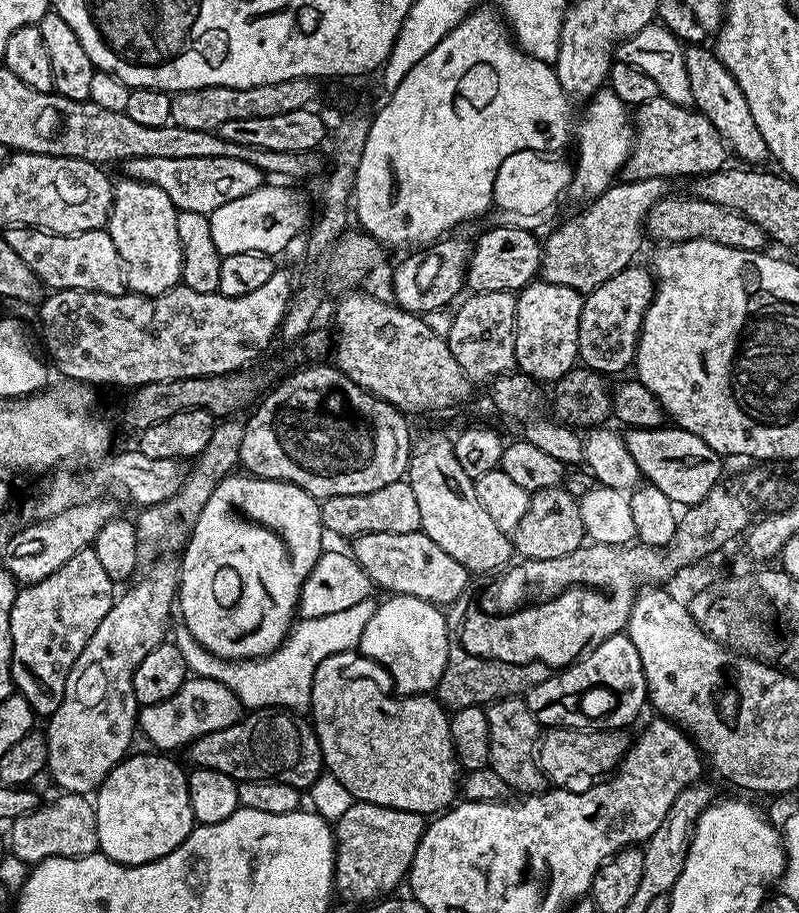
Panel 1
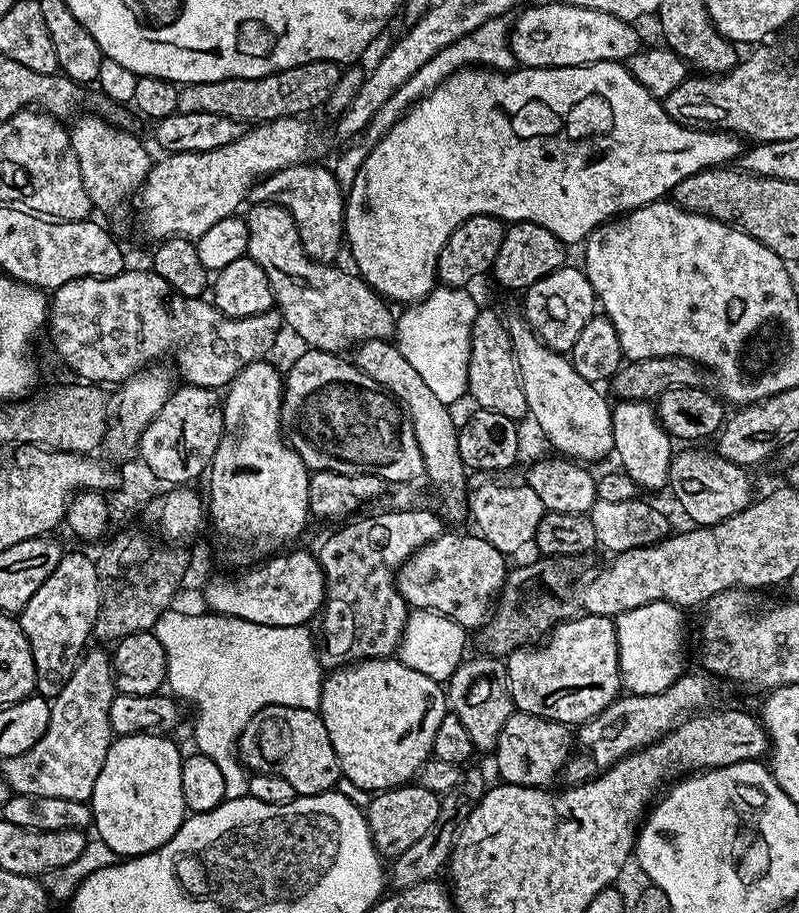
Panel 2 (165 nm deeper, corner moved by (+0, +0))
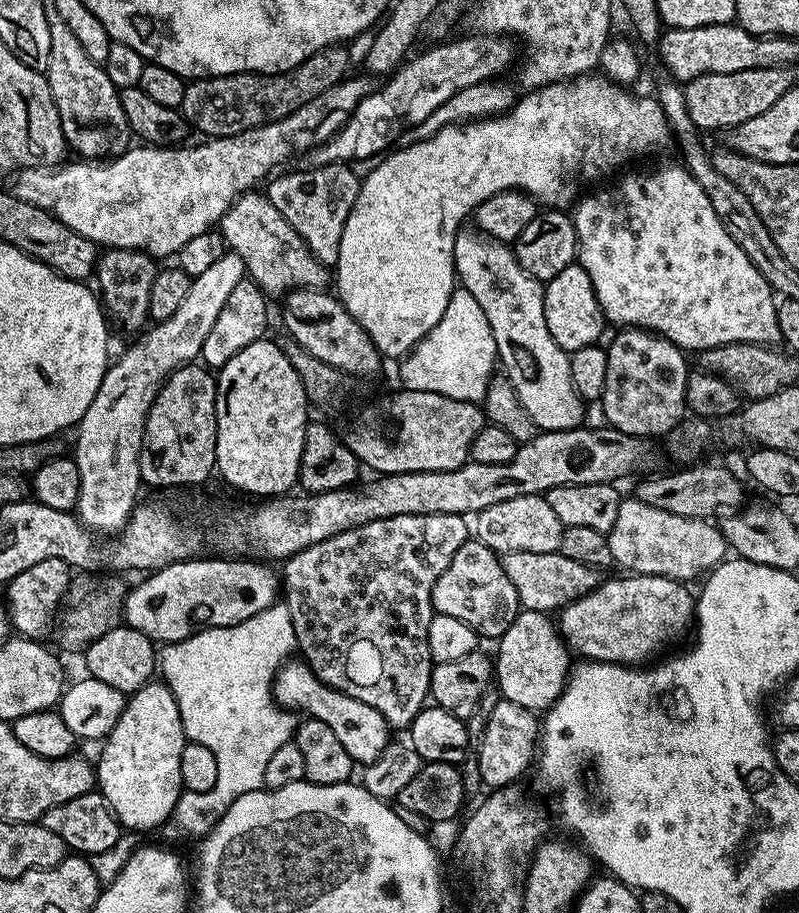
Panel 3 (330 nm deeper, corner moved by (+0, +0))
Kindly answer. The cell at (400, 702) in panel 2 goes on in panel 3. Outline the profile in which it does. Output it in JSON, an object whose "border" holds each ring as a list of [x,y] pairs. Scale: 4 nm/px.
{"border":[[[289,659],[277,670],[272,681],[272,699],[285,710],[301,708],[311,719],[326,722],[326,726],[334,730],[338,742],[346,746],[346,754],[350,754],[357,765],[373,763],[390,743],[388,723],[382,714],[378,714],[378,710],[374,710],[374,706],[366,706],[366,702],[358,702],[358,698],[350,698],[344,692],[329,688],[308,669],[303,659]]]}

